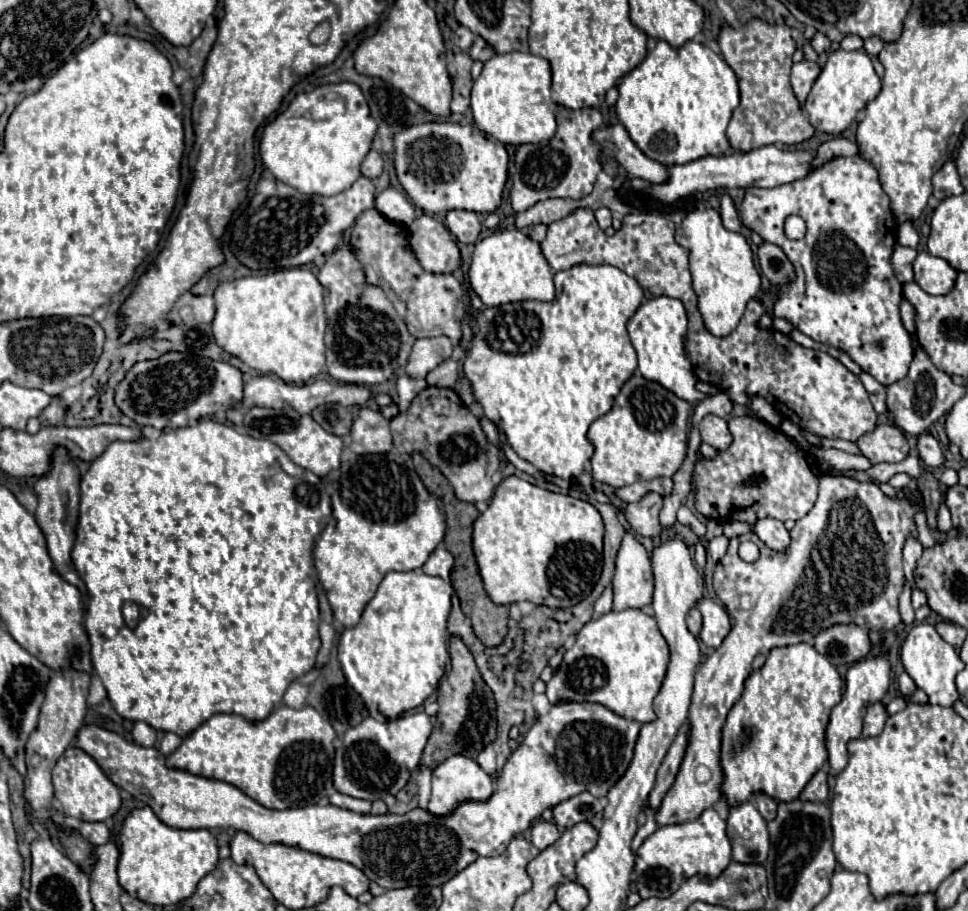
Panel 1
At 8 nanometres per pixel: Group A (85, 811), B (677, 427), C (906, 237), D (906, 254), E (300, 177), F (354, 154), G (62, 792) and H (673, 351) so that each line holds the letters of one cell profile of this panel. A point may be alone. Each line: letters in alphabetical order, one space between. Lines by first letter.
A G
B
C
D
E F
H

